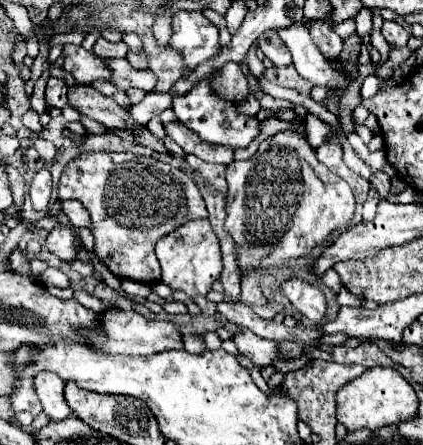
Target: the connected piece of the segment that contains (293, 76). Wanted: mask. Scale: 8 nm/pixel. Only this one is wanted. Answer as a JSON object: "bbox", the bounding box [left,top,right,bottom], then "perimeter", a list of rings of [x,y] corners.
{"bbox":[263,64,313,96],"perimeter":[[[293,64],[282,68],[273,66],[265,69],[263,74],[267,80],[278,86],[297,90],[297,92],[303,94],[303,96],[311,96],[311,88],[313,88],[313,84],[307,82],[305,78],[301,78],[301,74],[295,70]]]}

